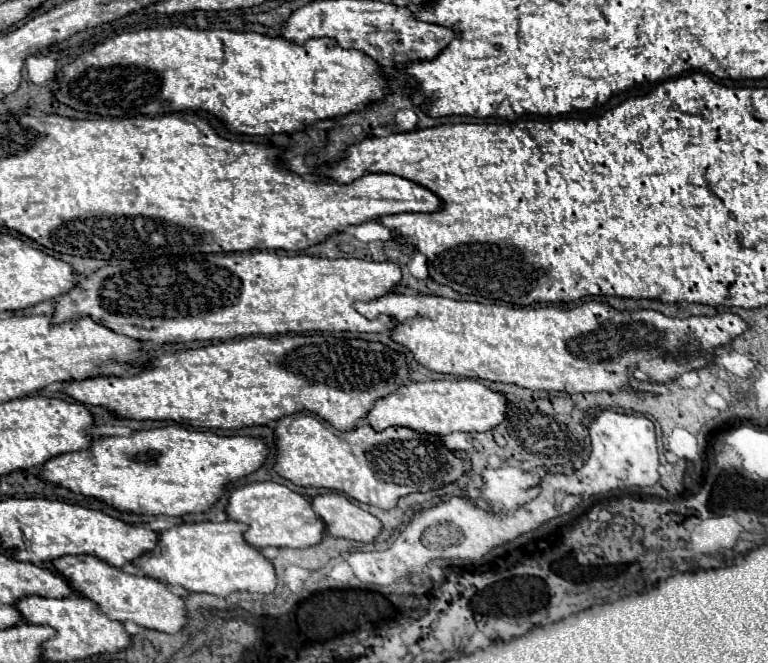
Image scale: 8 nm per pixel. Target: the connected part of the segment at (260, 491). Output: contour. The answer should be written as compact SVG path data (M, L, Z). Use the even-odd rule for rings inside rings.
M272 481L248 483L230 491L226 515L232 521L248 525L248 531L244 531L244 539L252 547L310 547L320 543L324 535L324 523L312 511L308 497L298 495L286 485Z

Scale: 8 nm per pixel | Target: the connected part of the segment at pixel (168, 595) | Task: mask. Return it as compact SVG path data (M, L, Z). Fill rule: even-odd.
M90 555L58 557L50 561L50 571L64 577L78 597L90 599L94 605L98 605L98 609L104 615L110 615L112 619L118 619L120 623L132 621L140 627L156 629L162 633L178 633L186 623L184 599L172 593L166 583L160 583L156 579L136 575L136 573L124 573Z

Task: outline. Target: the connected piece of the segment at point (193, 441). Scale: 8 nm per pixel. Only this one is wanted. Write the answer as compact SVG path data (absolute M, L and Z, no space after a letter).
M156 427L134 431L130 437L98 437L88 449L62 453L48 459L38 471L38 479L60 485L74 493L96 497L112 509L134 515L186 515L208 511L222 495L228 481L236 481L256 471L268 455L262 439L252 437L218 437L212 431L190 431L186 427Z

